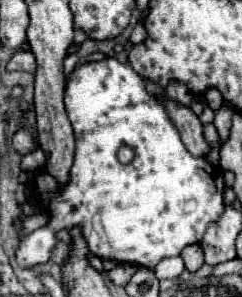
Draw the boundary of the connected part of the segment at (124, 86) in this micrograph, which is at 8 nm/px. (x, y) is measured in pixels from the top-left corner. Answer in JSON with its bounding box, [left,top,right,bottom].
[16,59,224,269]

